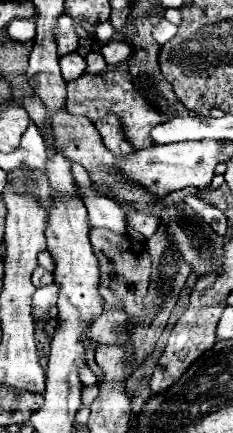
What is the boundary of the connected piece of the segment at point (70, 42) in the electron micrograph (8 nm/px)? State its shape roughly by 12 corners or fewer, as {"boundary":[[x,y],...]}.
{"boundary":[[60,16],[56,22],[56,50],[66,56],[78,50],[74,20]]}

